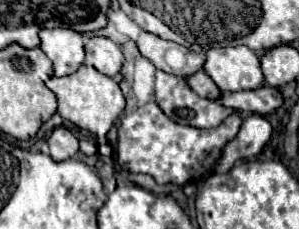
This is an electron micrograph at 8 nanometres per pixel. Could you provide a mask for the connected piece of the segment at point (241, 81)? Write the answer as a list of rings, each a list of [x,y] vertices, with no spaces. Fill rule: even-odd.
[[[223,47],[205,51],[203,71],[221,91],[257,89],[263,83],[259,57],[247,47]]]

